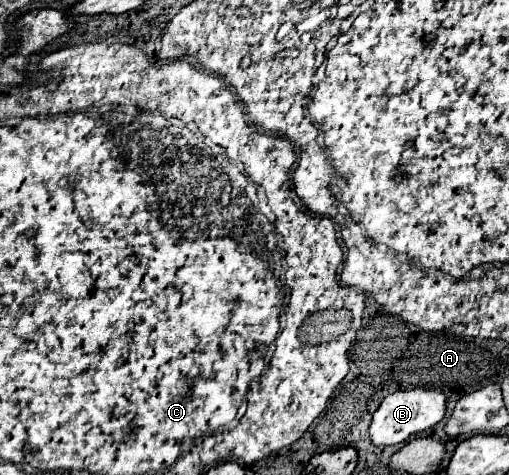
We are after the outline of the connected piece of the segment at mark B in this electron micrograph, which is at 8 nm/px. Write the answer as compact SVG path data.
M416 387L410 391L398 391L388 395L378 411L374 413L370 425L370 439L374 445L398 445L410 435L434 427L446 415L446 395L436 389Z

